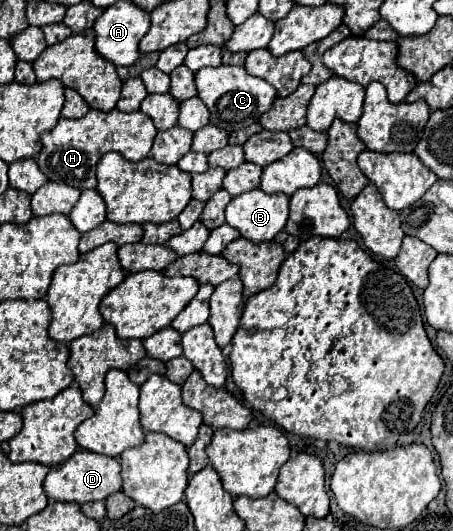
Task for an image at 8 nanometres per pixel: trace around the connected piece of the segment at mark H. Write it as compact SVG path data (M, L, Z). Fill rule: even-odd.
M113 108L111 112L89 110L79 120L59 118L57 126L41 136L43 148L37 154L35 162L39 164L41 172L47 176L49 182L63 182L79 190L91 190L97 186L95 168L103 154L113 150L119 152L129 162L139 162L149 156L155 134L157 128L153 126L151 118L147 118L141 110L127 114L117 108Z

